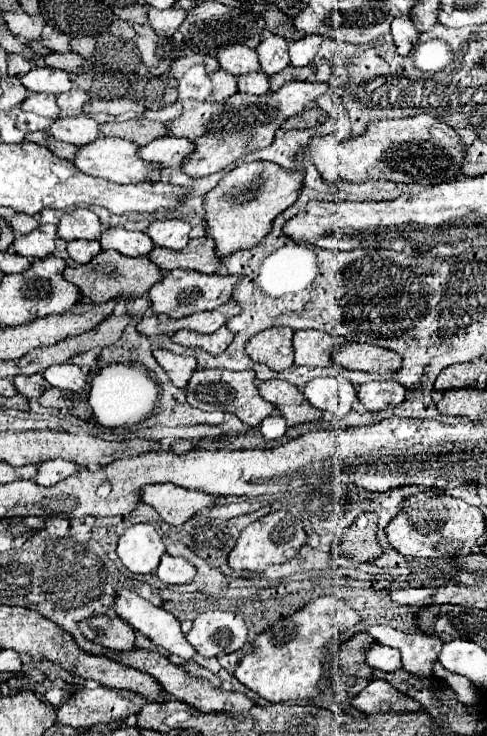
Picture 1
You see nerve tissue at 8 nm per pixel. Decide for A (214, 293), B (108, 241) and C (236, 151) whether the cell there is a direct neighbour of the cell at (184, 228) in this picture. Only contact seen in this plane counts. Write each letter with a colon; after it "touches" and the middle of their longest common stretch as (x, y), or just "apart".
A: apart
B: touches (150, 238)
C: apart

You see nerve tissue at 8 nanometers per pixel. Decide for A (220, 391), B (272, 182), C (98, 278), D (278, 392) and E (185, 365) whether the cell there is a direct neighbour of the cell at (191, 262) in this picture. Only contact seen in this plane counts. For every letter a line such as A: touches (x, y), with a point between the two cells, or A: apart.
A: apart
B: touches (214, 247)
C: touches (155, 264)
D: apart
E: apart

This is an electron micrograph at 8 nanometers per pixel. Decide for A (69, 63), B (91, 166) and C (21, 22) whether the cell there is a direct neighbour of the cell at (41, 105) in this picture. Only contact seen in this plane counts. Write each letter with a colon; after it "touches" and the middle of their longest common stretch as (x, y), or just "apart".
A: apart
B: apart
C: apart

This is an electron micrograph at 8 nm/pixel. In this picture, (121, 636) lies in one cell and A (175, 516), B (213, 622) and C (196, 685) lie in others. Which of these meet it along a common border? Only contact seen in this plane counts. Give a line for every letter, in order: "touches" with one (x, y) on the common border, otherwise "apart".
A: apart
B: apart
C: touches (127, 650)

